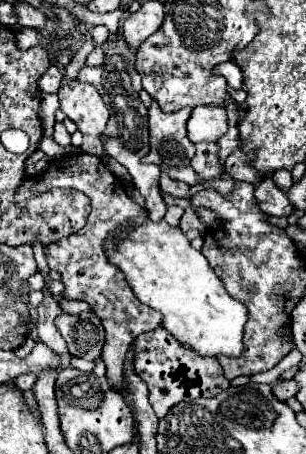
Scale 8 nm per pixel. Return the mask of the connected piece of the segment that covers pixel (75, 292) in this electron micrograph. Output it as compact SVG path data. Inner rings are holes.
M85 152L77 154L67 154L63 158L51 160L47 172L27 178L23 186L17 190L17 198L21 200L21 194L39 194L51 188L77 188L83 194L89 194L91 198L91 214L87 224L77 232L71 234L69 238L61 238L59 242L51 242L45 246L45 256L49 262L51 270L57 270L63 278L65 284L65 298L67 300L85 300L93 306L95 314L103 320L105 332L107 332L107 344L103 346L101 358L107 366L107 380L111 380L111 386L115 390L121 388L121 378L123 378L123 354L127 352L127 346L147 330L155 330L161 324L159 312L151 310L149 306L141 304L129 282L125 280L123 272L115 268L107 254L105 254L105 242L107 234L111 232L121 232L121 238L125 238L125 230L137 228L147 222L149 212L147 208L139 206L129 198L117 176L97 158Z

